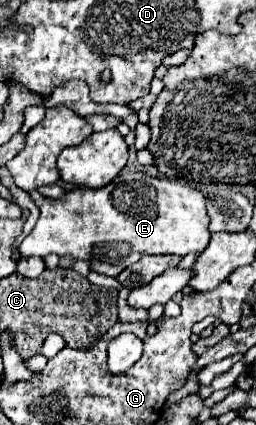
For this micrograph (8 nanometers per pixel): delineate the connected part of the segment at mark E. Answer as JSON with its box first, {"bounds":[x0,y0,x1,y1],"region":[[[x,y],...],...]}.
{"bounds":[18,172,210,276],"region":[[[122,172],[114,182],[102,188],[74,188],[66,192],[60,200],[44,198],[38,190],[30,192],[32,200],[40,208],[40,218],[32,232],[20,242],[18,254],[20,258],[30,256],[72,256],[80,260],[88,260],[92,270],[118,276],[124,268],[138,262],[146,254],[176,254],[186,256],[190,252],[206,250],[210,242],[210,216],[206,210],[206,196],[192,188],[184,180],[168,180],[168,178],[152,178],[146,172]]]}

